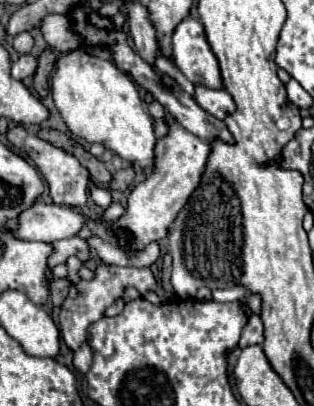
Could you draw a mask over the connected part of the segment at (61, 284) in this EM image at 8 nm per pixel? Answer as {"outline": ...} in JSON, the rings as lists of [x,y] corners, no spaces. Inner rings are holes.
{"outline":[[[56,277],[50,279],[50,299],[52,299],[52,303],[56,307],[60,307],[60,303],[64,299],[68,287],[70,287],[70,281],[68,279],[56,279]]]}

